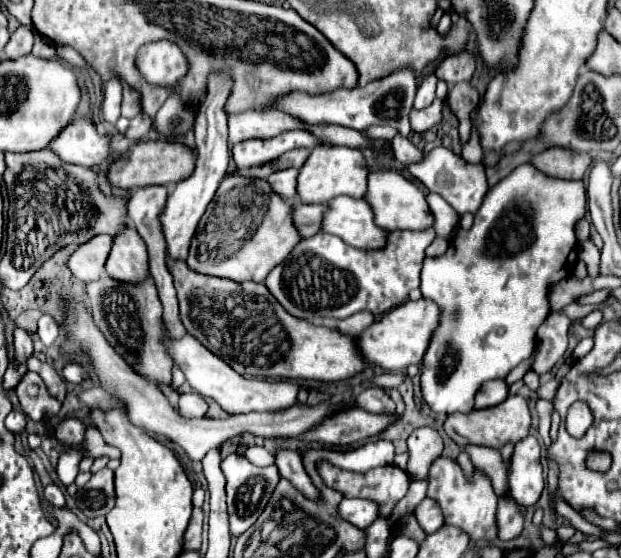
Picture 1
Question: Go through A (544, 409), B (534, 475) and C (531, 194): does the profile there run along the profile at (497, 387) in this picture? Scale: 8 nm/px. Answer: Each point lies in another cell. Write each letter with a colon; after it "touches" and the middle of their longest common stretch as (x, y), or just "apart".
A: apart
B: apart
C: touches (481, 386)

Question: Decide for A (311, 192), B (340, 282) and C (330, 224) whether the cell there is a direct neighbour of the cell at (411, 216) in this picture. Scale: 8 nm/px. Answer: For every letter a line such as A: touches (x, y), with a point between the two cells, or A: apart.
A: touches (366, 184)
B: touches (410, 228)
C: touches (373, 216)

